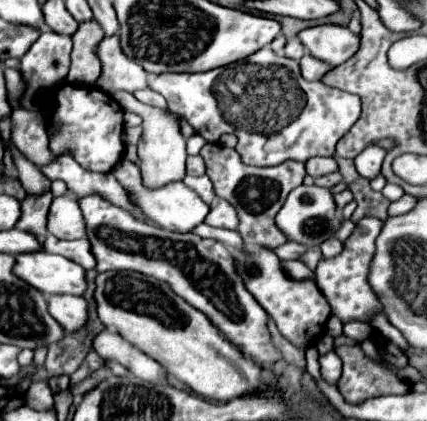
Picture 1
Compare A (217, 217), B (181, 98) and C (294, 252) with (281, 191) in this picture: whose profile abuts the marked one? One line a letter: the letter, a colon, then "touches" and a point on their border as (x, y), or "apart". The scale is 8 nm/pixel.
A: touches (232, 206)
B: touches (264, 166)
C: touches (282, 245)

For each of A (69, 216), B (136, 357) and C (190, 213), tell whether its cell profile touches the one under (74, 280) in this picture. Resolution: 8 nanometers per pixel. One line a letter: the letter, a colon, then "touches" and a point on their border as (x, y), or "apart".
A: apart
B: apart
C: apart

